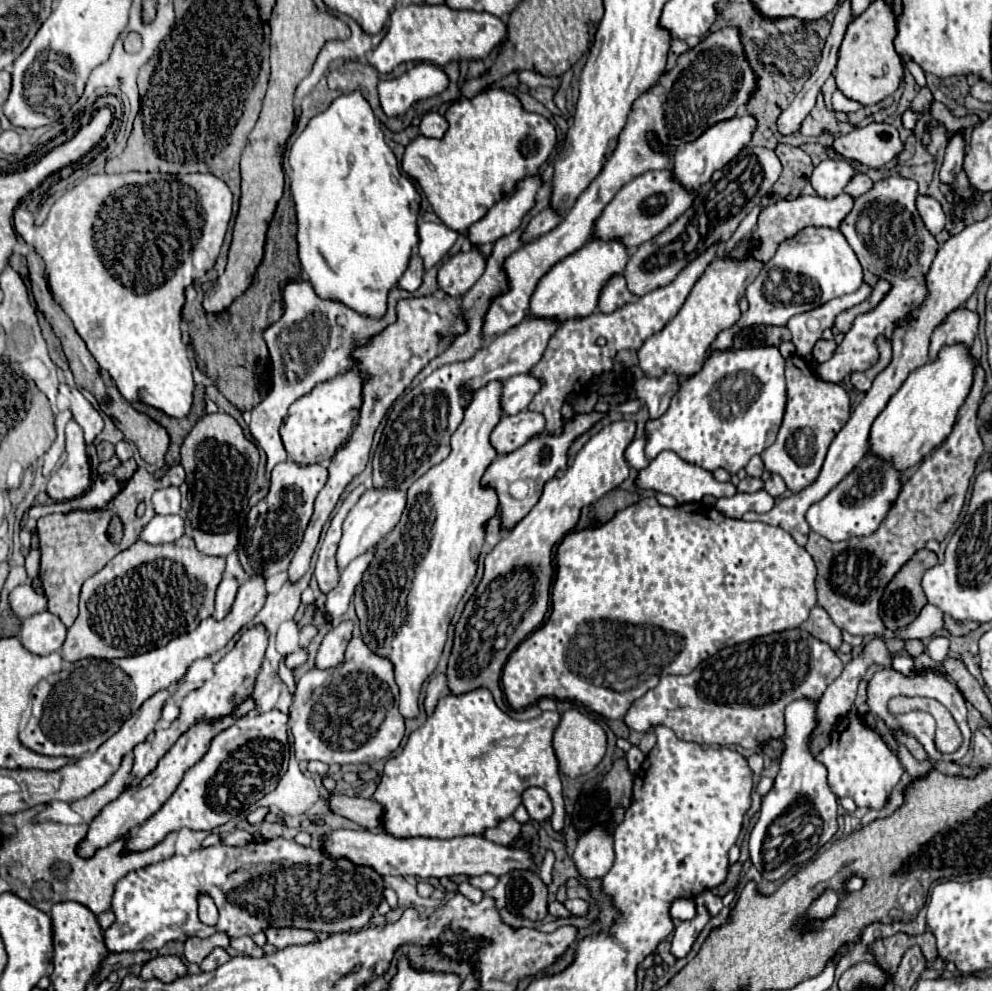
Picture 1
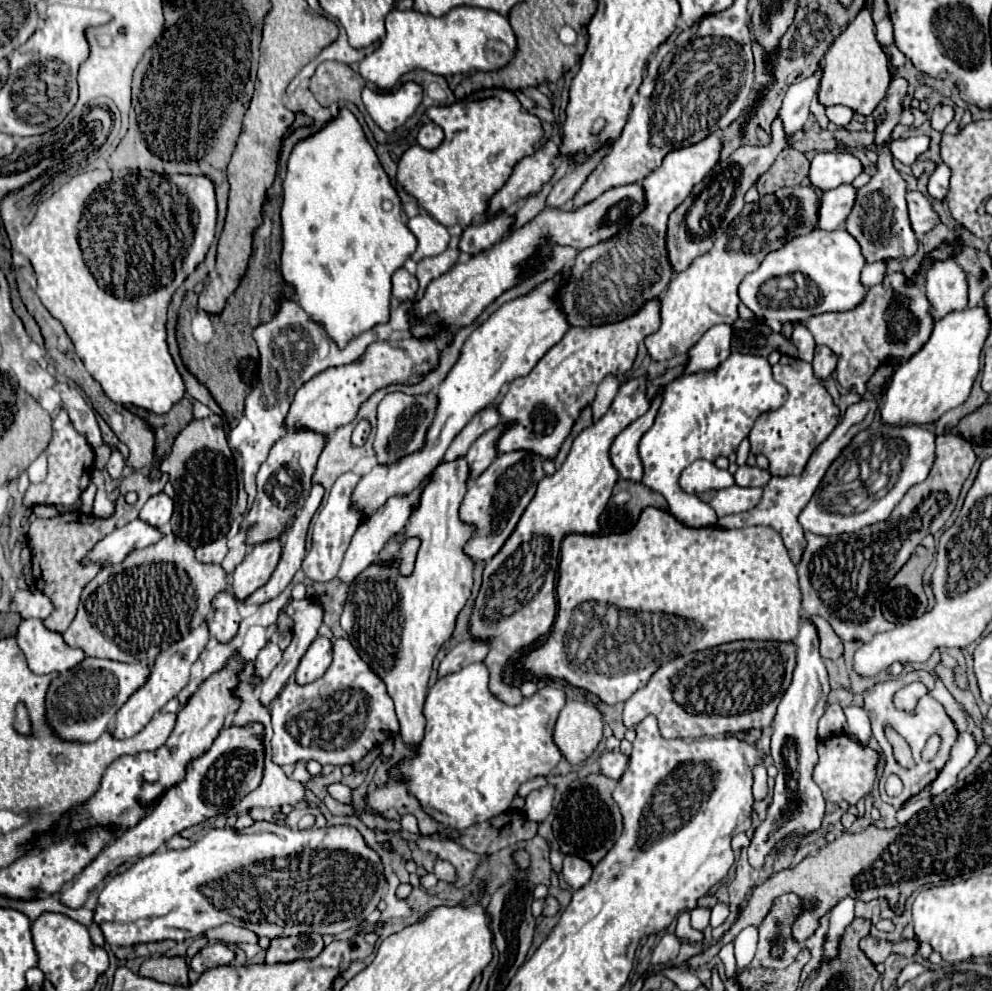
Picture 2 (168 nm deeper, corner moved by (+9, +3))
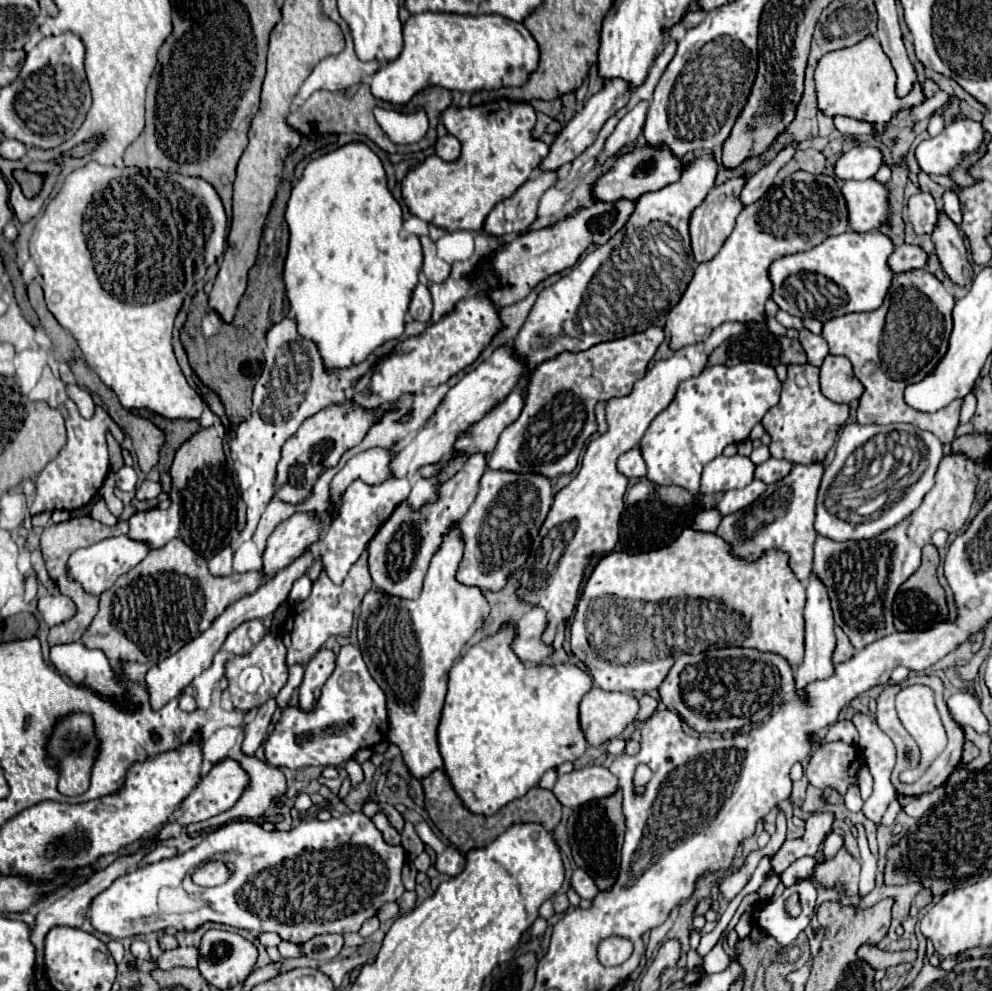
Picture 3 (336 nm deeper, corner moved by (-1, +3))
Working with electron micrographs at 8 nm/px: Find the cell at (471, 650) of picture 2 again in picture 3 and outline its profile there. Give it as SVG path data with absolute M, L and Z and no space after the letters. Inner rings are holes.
M531 609L527 615L523 615L517 625L515 625L515 639L511 641L511 651L527 661L527 663L535 663L545 659L551 653L551 647L539 643L539 635L545 627L547 619L545 619L545 611L543 609Z

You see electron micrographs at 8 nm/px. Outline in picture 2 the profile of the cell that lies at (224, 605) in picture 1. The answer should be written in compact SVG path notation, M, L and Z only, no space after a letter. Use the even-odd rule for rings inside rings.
M219 593L213 601L215 613L209 617L209 631L219 643L229 643L239 629L241 615L237 611L237 599L229 593Z

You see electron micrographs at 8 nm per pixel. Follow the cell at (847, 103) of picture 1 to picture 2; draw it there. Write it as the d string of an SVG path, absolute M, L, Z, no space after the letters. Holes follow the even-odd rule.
M833 105L833 107L827 107L827 117L837 127L847 127L847 123L853 117L853 111L849 107L843 107L843 105Z

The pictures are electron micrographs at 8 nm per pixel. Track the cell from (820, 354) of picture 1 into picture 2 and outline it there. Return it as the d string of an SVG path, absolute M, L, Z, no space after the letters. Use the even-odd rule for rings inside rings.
M819 345L815 351L815 359L813 359L813 373L819 381L825 381L833 375L837 367L837 355L833 355L833 351L829 347Z

